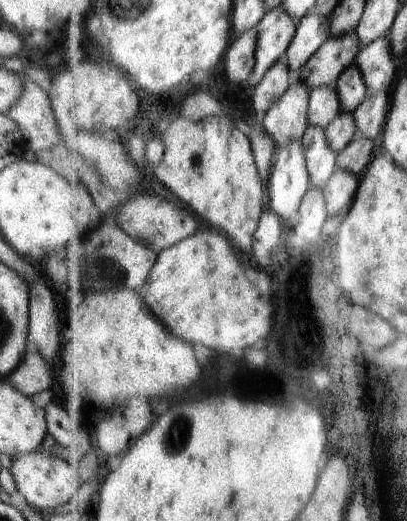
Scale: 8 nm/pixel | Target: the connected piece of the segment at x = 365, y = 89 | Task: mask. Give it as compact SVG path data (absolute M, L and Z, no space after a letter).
M357 62L343 73L336 87L342 102L342 113L355 114L371 91L366 75Z

